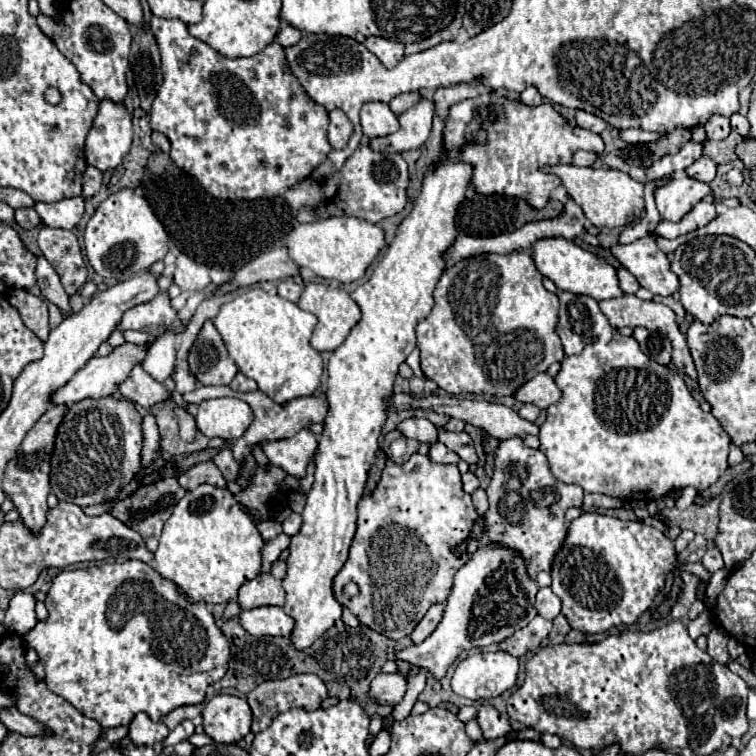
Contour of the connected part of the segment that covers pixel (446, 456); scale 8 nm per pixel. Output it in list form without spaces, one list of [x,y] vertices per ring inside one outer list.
[[[437,442],[428,452],[429,457],[437,463],[459,463],[459,455],[457,453],[449,453],[449,449],[441,442]]]

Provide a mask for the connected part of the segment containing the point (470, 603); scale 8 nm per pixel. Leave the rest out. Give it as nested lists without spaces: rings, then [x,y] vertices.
[[[495,543],[479,545],[473,557],[455,573],[453,591],[447,599],[439,627],[423,643],[399,651],[397,659],[429,669],[433,677],[441,679],[461,651],[501,643],[515,631],[527,627],[537,617],[537,591],[535,579],[527,573],[527,561],[523,561],[515,549]]]

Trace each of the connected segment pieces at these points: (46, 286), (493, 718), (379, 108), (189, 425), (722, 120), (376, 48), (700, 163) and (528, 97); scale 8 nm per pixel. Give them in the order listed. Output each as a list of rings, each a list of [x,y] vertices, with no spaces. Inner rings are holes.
[[[43,255],[37,257],[35,277],[37,277],[37,285],[41,289],[41,295],[47,301],[55,303],[63,315],[69,315],[69,295],[65,293],[59,275],[55,273],[55,269],[49,265],[49,261]]]
[[[483,705],[479,709],[477,721],[481,725],[481,731],[483,731],[483,737],[485,739],[505,737],[505,735],[509,735],[513,731],[509,719],[507,717],[501,717],[501,713],[495,707],[489,707],[489,705]]]
[[[369,101],[361,109],[361,127],[369,139],[387,137],[399,129],[399,121],[387,103]]]
[[[175,407],[175,417],[177,417],[177,423],[179,423],[179,431],[181,431],[181,439],[191,443],[195,441],[195,433],[197,433],[197,425],[195,425],[195,419],[193,415],[185,409],[185,407]]]
[[[715,115],[711,117],[707,123],[705,123],[705,133],[707,133],[707,139],[705,141],[721,141],[721,139],[727,139],[727,135],[731,133],[731,125],[729,125],[729,117],[723,117],[723,115]]]
[[[367,37],[363,43],[371,53],[379,57],[379,61],[387,67],[393,69],[401,59],[403,59],[403,43],[389,41],[383,37]]]
[[[701,157],[691,167],[687,167],[689,177],[705,183],[711,183],[715,179],[715,171],[717,171],[717,163],[711,157]]]
[[[529,87],[529,89],[525,89],[525,91],[521,93],[519,101],[521,101],[521,103],[525,103],[525,105],[531,105],[531,107],[535,107],[535,105],[543,103],[543,97],[537,93],[537,89],[535,89],[535,87]]]

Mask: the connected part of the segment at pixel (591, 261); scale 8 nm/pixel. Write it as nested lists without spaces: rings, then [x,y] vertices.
[[[541,237],[539,241],[533,243],[531,251],[533,251],[533,259],[535,259],[535,265],[537,265],[539,273],[549,277],[557,285],[559,291],[571,291],[575,295],[589,295],[597,301],[613,299],[613,297],[623,295],[623,291],[619,289],[615,269],[605,259],[581,249],[579,245],[575,245],[569,239]]]

